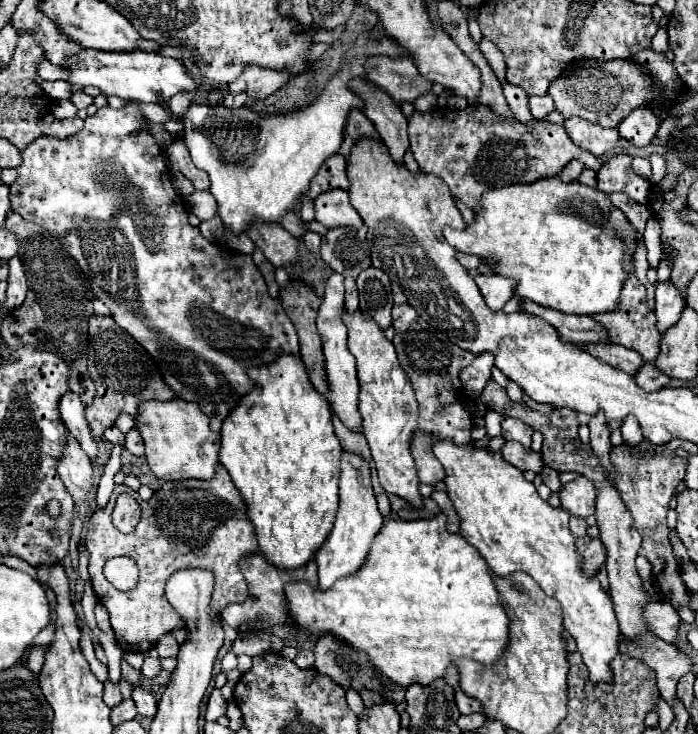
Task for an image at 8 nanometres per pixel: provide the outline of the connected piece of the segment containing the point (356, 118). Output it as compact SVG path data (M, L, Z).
M351 108L347 122L345 122L345 134L343 134L343 144L339 148L339 154L347 158L359 136L371 136L371 138L379 140L377 130L373 128L371 120L363 112L359 112L359 108Z

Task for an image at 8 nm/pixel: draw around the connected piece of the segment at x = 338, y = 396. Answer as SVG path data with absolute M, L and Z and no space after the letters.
M331 274L327 288L325 288L323 304L321 304L319 316L317 316L317 330L319 330L321 344L323 344L325 374L327 374L327 384L329 384L327 400L331 404L331 410L351 432L361 432L361 414L357 410L359 384L357 384L357 374L355 374L355 360L347 348L347 328L341 322L341 312L343 312L343 276Z

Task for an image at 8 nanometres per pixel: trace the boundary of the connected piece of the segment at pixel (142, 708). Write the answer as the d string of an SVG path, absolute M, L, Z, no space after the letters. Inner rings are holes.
M137 686L137 688L133 688L131 698L133 698L133 702L137 706L137 712L141 716L147 716L147 718L153 718L155 716L155 712L157 712L157 708L155 708L157 706L157 700L155 700L155 696L149 690Z

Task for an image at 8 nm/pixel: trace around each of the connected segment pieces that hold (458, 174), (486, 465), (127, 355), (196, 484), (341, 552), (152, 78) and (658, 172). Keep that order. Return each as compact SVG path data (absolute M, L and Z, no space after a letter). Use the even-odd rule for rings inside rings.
M477 104L477 108L467 106L465 110L435 108L425 114L415 110L407 122L411 152L419 168L443 178L451 194L463 200L471 210L477 210L485 190L557 176L569 160L581 160L593 170L603 164L601 158L577 148L563 126L547 120L531 120L529 124L515 118L507 120L483 104Z
M437 440L433 444L433 454L445 468L445 484L447 494L453 502L453 508L461 520L459 534L479 550L485 558L487 566L497 576L509 576L517 570L529 574L547 596L553 596L561 604L563 628L573 636L577 642L577 650L583 656L583 664L589 670L589 678L593 682L611 678L609 662L619 654L619 628L617 618L613 612L611 598L603 592L597 578L589 580L581 574L581 556L577 556L575 538L569 532L569 512L563 508L553 508L545 502L531 482L525 482L523 472L503 460L499 452L491 452L489 448L477 448L473 442L469 444L455 444L453 440Z
M93 314L89 318L87 368L97 388L93 404L85 410L85 418L93 436L103 436L105 428L109 428L121 412L129 412L131 416L135 416L139 402L177 398L161 380L153 358L149 358L149 354L145 354L145 350L127 332L123 332L123 328L119 328L111 316Z
M217 464L215 476L211 480L165 482L163 488L159 492L155 492L149 502L139 500L139 506L141 506L143 514L141 514L141 522L137 524L137 530L133 530L131 534L123 534L113 526L113 522L111 522L113 504L115 502L107 502L105 508L97 508L93 512L93 516L89 520L87 536L85 536L85 546L87 546L89 554L91 554L91 558L89 558L89 574L91 574L93 590L95 590L97 598L99 598L99 602L109 610L115 640L123 648L123 652L147 652L147 650L151 650L155 646L155 642L163 634L171 632L173 628L183 628L183 620L179 620L177 612L173 612L171 604L165 600L165 590L163 590L167 578L179 568L187 568L187 566L207 568L207 570L211 570L215 574L215 592L213 592L211 608L213 608L213 614L217 618L221 618L221 608L225 608L225 604L231 604L231 602L241 604L247 598L247 582L245 582L245 578L241 574L239 558L257 550L257 536L255 536L255 528L253 528L251 520L247 518L245 500L237 492L237 486L231 482L231 476L229 476L229 472L225 470L223 464ZM115 556L129 556L139 566L139 582L129 592L117 590L103 576L103 564L109 558L115 558Z
M355 452L341 454L341 478L339 478L339 516L337 522L325 540L325 544L317 550L315 560L319 566L319 586L323 590L331 588L341 576L357 572L365 562L365 556L371 548L373 538L377 536L379 528L383 526L383 516L377 508L375 492L371 486L371 468L365 458Z
M81 50L77 56L69 58L61 68L69 70L69 84L77 86L97 86L105 96L119 96L123 100L139 100L139 102L167 102L179 92L195 90L195 82L187 76L187 68L181 60L165 58L155 52L101 52L101 50Z
M651 154L649 162L653 166L653 176L651 176L651 184L659 184L665 178L665 160L659 154Z

